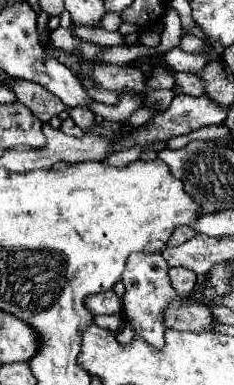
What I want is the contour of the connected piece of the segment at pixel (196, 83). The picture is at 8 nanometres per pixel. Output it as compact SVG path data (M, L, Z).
M172 72L176 78L176 84L182 88L184 94L190 96L202 96L206 82L202 78L198 78L196 74L188 74L188 72Z

